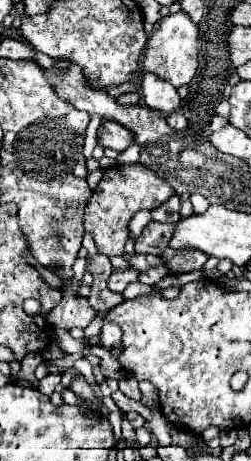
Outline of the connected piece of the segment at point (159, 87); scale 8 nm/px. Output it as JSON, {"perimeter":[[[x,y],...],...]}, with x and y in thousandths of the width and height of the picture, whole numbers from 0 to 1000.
{"perimeter":[[[578,156],[562,165],[562,204],[570,204],[570,217],[594,234],[657,243],[657,247],[697,243],[721,226],[721,213],[713,213],[697,187],[641,174],[610,156]]]}

